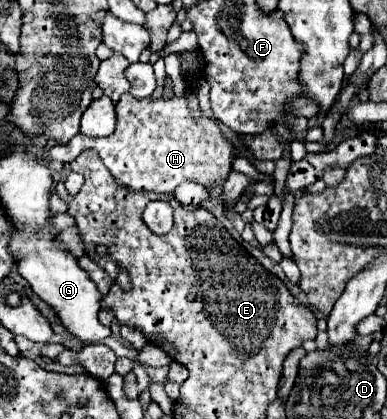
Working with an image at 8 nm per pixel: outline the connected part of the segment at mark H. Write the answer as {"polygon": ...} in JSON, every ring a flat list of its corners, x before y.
{"polygon":[[199,70,197,74,189,74,187,78,187,86,185,90,173,98,165,98,165,96,159,96,159,98,133,98,131,94,123,94,119,98,119,102,115,104,115,112,117,112,117,128,111,136,107,138,91,138,91,136,85,136,85,134,77,134,73,138,73,142,65,144,65,146,53,146,49,150,49,156,51,160,57,160,57,162,71,162,75,160,81,152,85,150,95,150,103,164,107,166,107,170,111,172,111,176,127,190,133,190,133,192,175,192,175,188,183,182,197,182,197,184,203,184,207,188,215,188,215,186,223,186,227,176,233,172,233,160,239,158,239,156,245,156,251,164,255,162,253,158,253,152,249,150,243,150,243,152,237,152,237,148,225,138,225,134,219,130,217,122,215,120,209,120,207,116,193,116,191,110,189,110,189,92,199,84,199,80,205,80,205,72]]}

